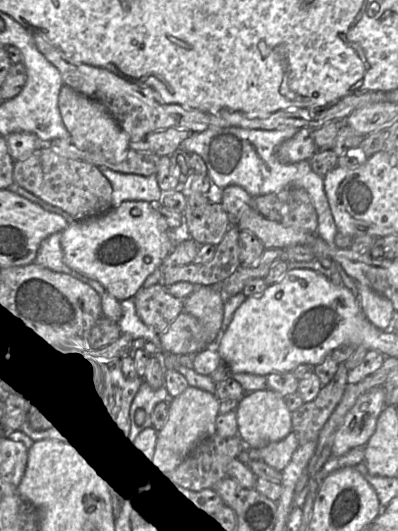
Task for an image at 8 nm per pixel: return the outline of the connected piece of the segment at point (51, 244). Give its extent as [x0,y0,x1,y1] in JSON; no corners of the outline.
[34,232,106,296]

